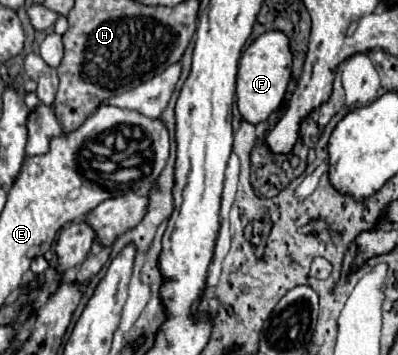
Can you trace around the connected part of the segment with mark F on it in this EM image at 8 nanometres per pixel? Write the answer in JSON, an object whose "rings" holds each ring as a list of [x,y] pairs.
{"rings":[[[271,30],[261,34],[241,56],[237,74],[237,106],[243,120],[259,124],[277,112],[283,104],[287,86],[291,82],[293,54],[289,48],[289,38],[281,30]]]}

